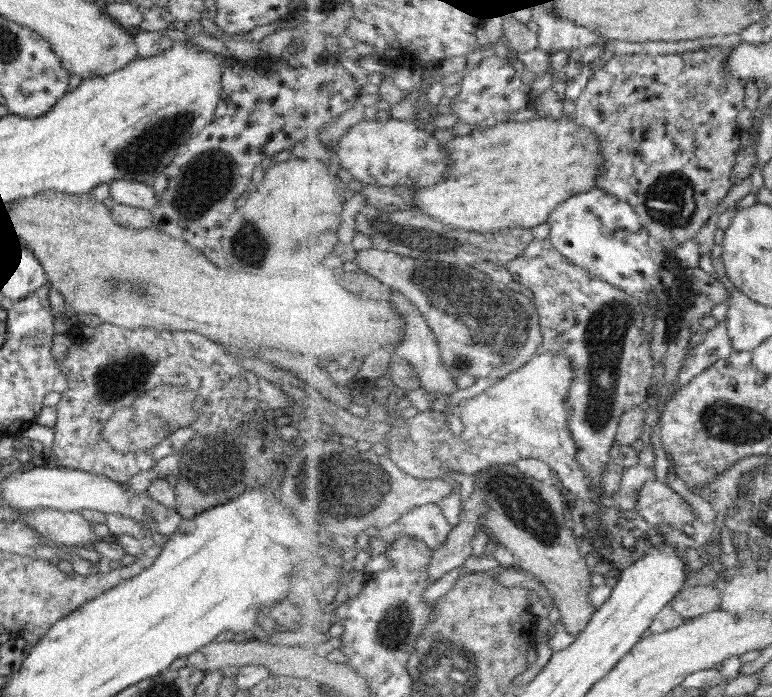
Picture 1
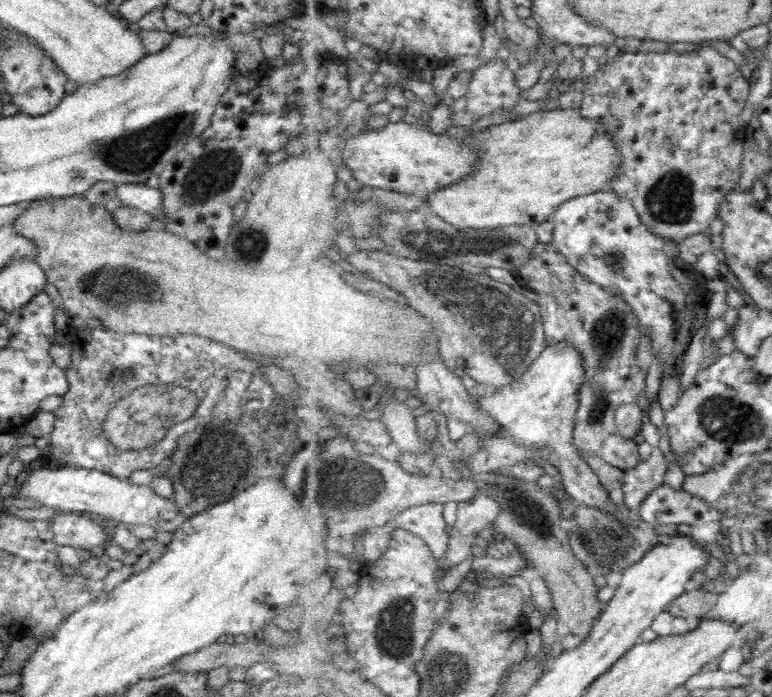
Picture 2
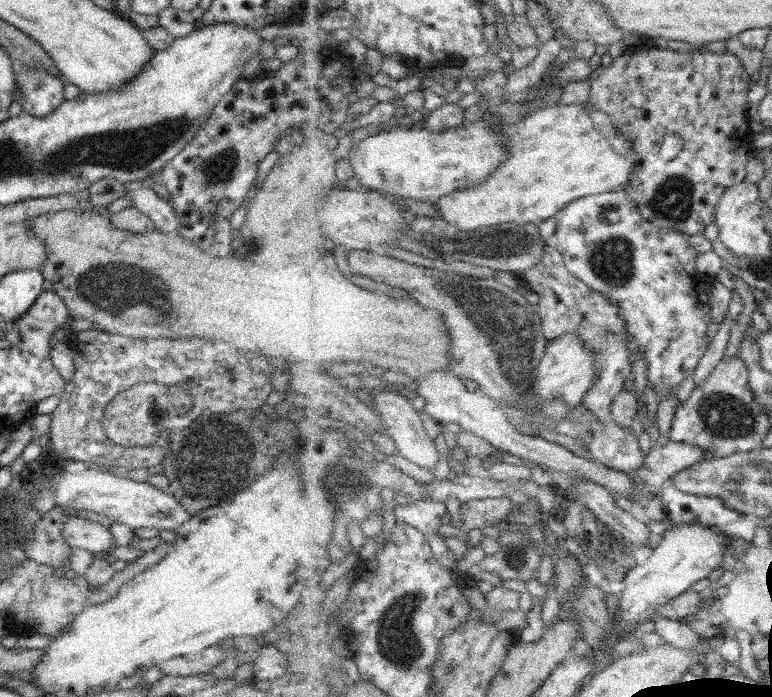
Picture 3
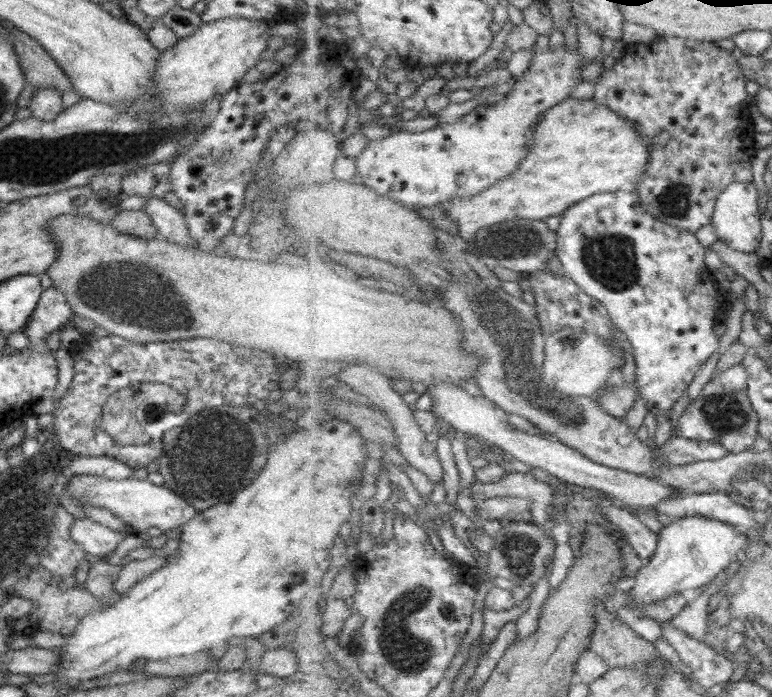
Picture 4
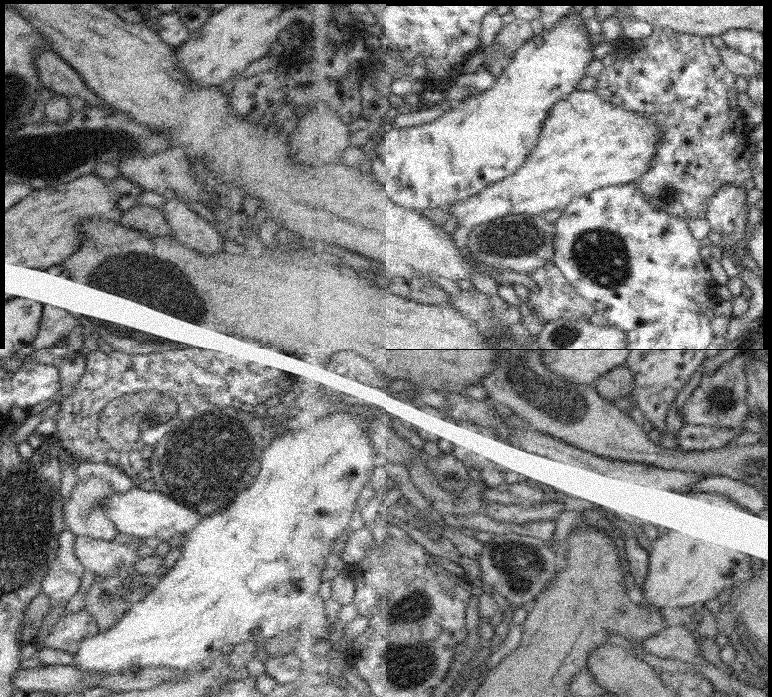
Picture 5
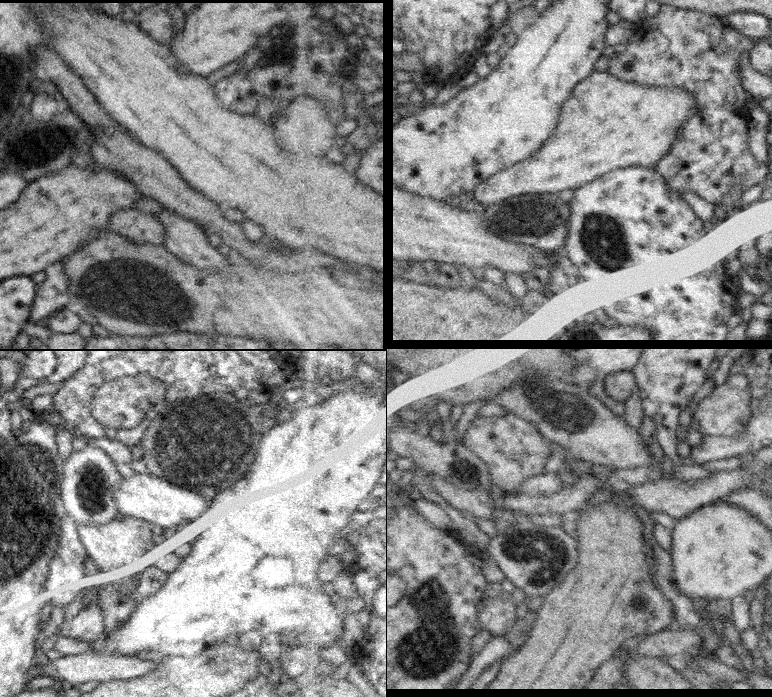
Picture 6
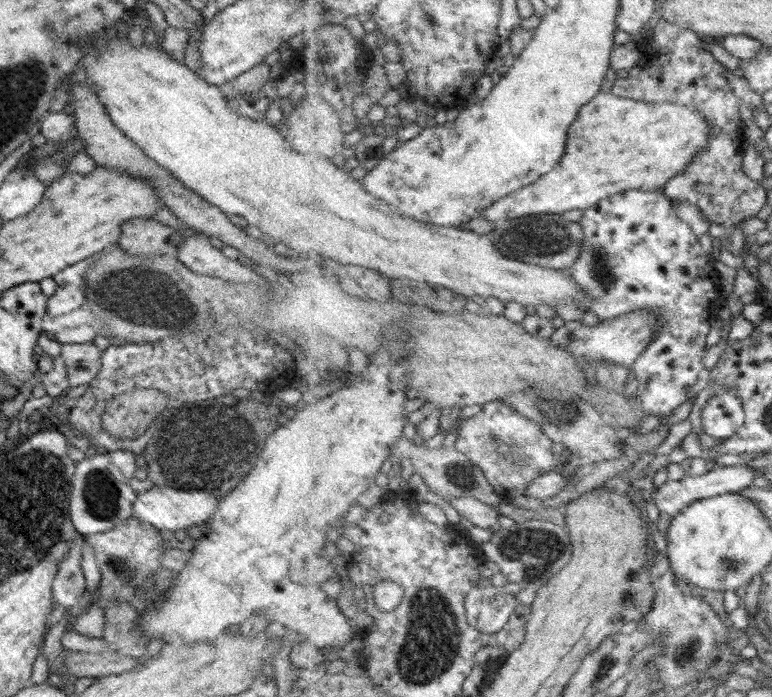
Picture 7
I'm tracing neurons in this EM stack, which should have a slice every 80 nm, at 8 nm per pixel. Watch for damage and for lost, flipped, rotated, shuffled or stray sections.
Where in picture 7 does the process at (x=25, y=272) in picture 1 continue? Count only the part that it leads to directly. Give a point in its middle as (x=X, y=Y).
(x=13, y=330)

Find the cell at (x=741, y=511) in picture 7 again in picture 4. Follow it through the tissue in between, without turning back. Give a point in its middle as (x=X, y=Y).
(x=690, y=552)

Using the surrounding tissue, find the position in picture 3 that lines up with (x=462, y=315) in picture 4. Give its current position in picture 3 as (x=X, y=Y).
(x=462, y=315)

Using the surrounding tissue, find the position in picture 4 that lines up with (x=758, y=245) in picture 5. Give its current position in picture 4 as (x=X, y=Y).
(x=764, y=252)

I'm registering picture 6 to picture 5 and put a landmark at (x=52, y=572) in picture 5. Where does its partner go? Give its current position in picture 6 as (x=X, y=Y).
(x=53, y=554)

